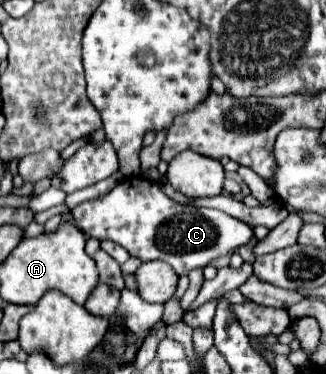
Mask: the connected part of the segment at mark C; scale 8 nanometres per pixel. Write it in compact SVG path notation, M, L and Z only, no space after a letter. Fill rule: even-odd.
M145 176L121 180L111 192L75 206L71 214L87 236L113 240L141 262L163 260L171 264L177 274L189 274L193 268L207 266L213 258L229 254L253 238L253 230L245 222L219 210L177 204L165 196L157 182Z

